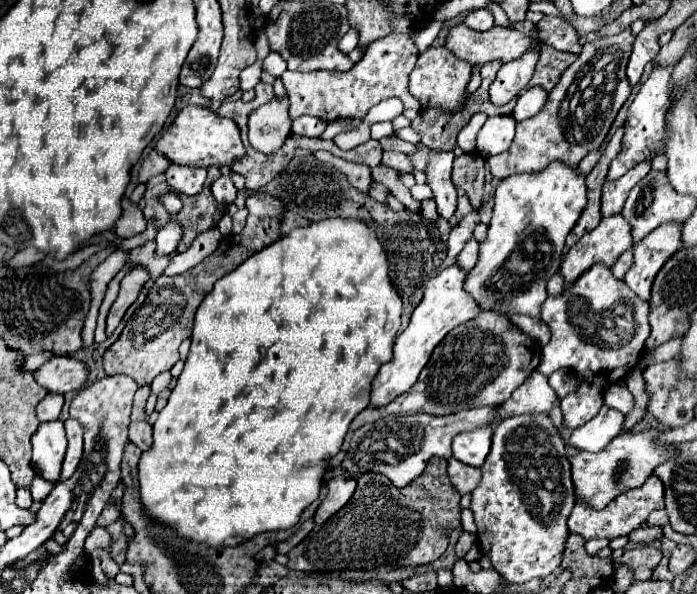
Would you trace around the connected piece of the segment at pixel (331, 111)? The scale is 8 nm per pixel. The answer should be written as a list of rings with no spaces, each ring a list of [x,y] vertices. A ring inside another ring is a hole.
[[[393,32],[377,42],[373,42],[365,56],[349,70],[349,72],[325,72],[325,70],[317,70],[317,72],[283,72],[281,80],[283,86],[287,90],[291,108],[289,114],[291,118],[299,118],[299,116],[315,116],[321,118],[323,122],[335,122],[339,118],[363,118],[367,114],[369,108],[373,108],[375,104],[379,104],[381,100],[387,100],[391,96],[401,98],[403,104],[407,104],[407,108],[421,108],[419,102],[409,94],[407,84],[409,84],[409,74],[415,68],[419,50],[415,46],[415,42],[411,40],[411,34],[407,32]]]

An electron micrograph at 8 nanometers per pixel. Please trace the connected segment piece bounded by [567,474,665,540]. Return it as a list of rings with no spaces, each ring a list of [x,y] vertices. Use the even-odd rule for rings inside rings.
[[[651,474],[651,478],[639,486],[639,488],[633,488],[633,490],[627,490],[623,494],[619,494],[615,500],[611,500],[603,510],[595,512],[595,510],[589,510],[583,502],[577,502],[571,516],[569,516],[569,532],[573,534],[579,534],[583,536],[585,540],[591,540],[591,538],[607,538],[607,540],[613,540],[617,536],[627,536],[631,530],[635,530],[641,522],[645,522],[645,518],[653,512],[653,510],[659,510],[663,508],[665,502],[663,502],[663,482],[655,478],[655,474]]]

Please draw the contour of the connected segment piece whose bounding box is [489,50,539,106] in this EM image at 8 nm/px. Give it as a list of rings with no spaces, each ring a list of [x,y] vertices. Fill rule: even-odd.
[[[531,50],[525,56],[521,56],[519,60],[501,66],[501,70],[499,70],[499,74],[489,90],[489,98],[495,106],[503,106],[503,104],[511,102],[527,86],[527,82],[533,76],[535,64],[539,60],[537,56],[539,54],[535,54]]]

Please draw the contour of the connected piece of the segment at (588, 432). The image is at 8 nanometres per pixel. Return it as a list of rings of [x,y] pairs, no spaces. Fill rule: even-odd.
[[[603,406],[593,420],[589,420],[587,424],[583,424],[577,430],[571,432],[569,444],[575,450],[581,450],[581,452],[599,452],[617,434],[621,434],[621,430],[623,430],[623,418],[625,416],[621,412]]]

